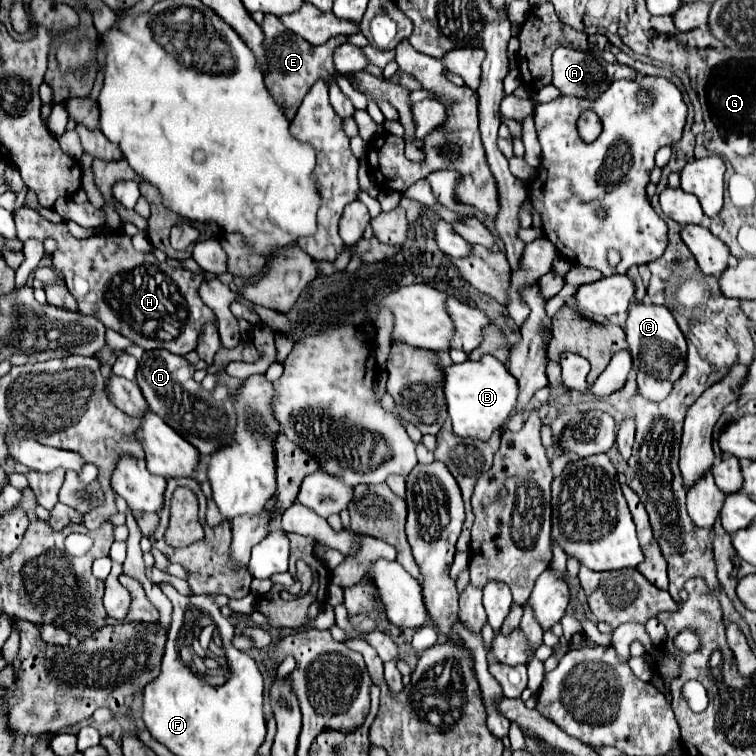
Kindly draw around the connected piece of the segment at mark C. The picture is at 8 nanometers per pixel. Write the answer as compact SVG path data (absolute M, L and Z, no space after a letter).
M632 303L626 323L626 337L636 367L638 393L650 401L662 401L670 395L676 379L686 371L686 337L680 331L672 311L668 307L646 307L644 303Z

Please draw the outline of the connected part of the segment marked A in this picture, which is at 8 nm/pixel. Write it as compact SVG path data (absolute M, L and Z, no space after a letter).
M558 47L554 51L552 69L552 84L560 89L562 95L576 95L576 97L588 97L588 99L594 99L596 95L606 91L612 79L636 79L636 71L632 67L624 67L620 63L606 63L598 57L586 55L570 47Z

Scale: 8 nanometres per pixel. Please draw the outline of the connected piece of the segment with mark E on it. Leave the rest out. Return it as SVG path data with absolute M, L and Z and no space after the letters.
M264 15L262 21L262 31L264 31L264 53L266 53L266 87L274 93L274 95L282 95L284 97L284 105L286 105L286 117L292 119L296 115L296 109L302 103L302 97L308 93L308 89L318 81L326 81L328 85L334 81L336 75L336 67L332 61L332 53L336 47L340 47L342 43L348 41L346 35L338 35L332 37L330 41L326 41L324 45L312 45L308 41L304 41L300 35L288 31L280 19L276 15Z

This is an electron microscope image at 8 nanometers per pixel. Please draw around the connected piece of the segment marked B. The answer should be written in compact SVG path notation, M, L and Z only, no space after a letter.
M484 355L480 361L464 361L460 365L444 367L444 373L444 391L454 433L460 437L488 441L490 435L500 429L516 409L518 381L504 363L490 355Z

